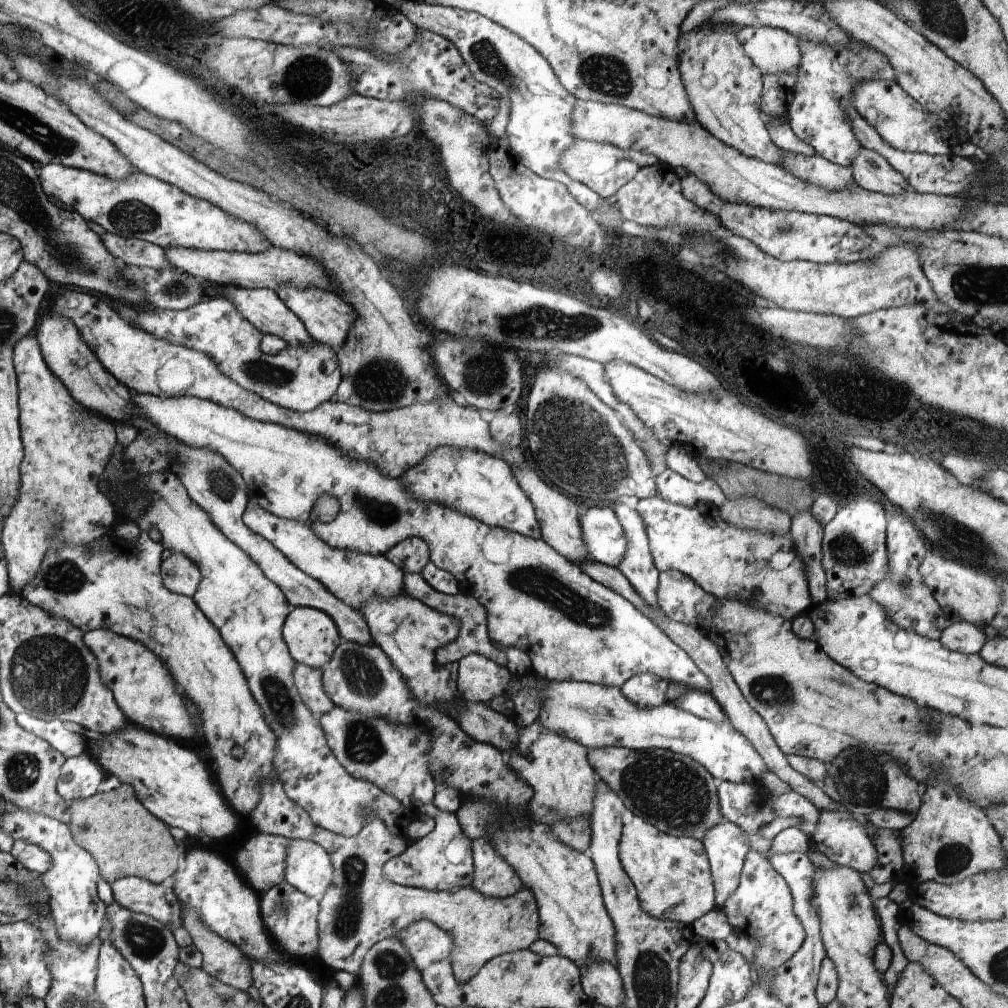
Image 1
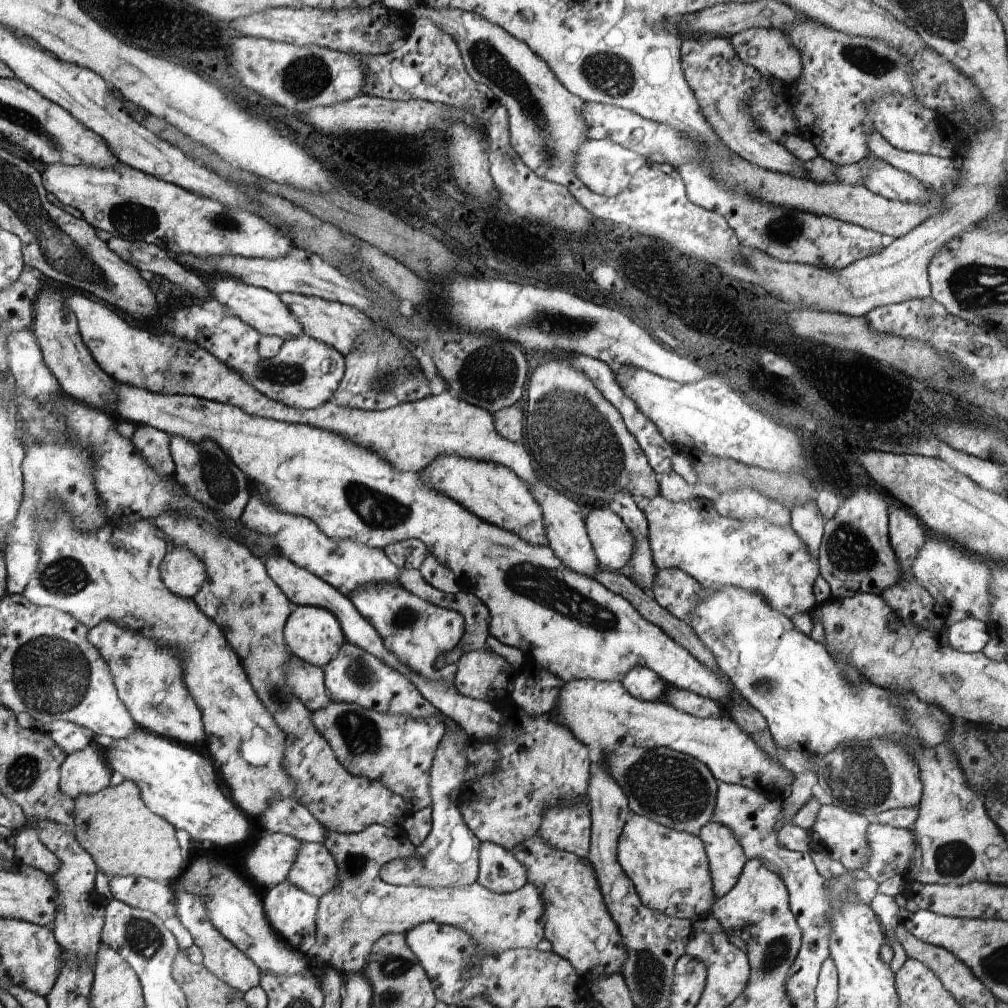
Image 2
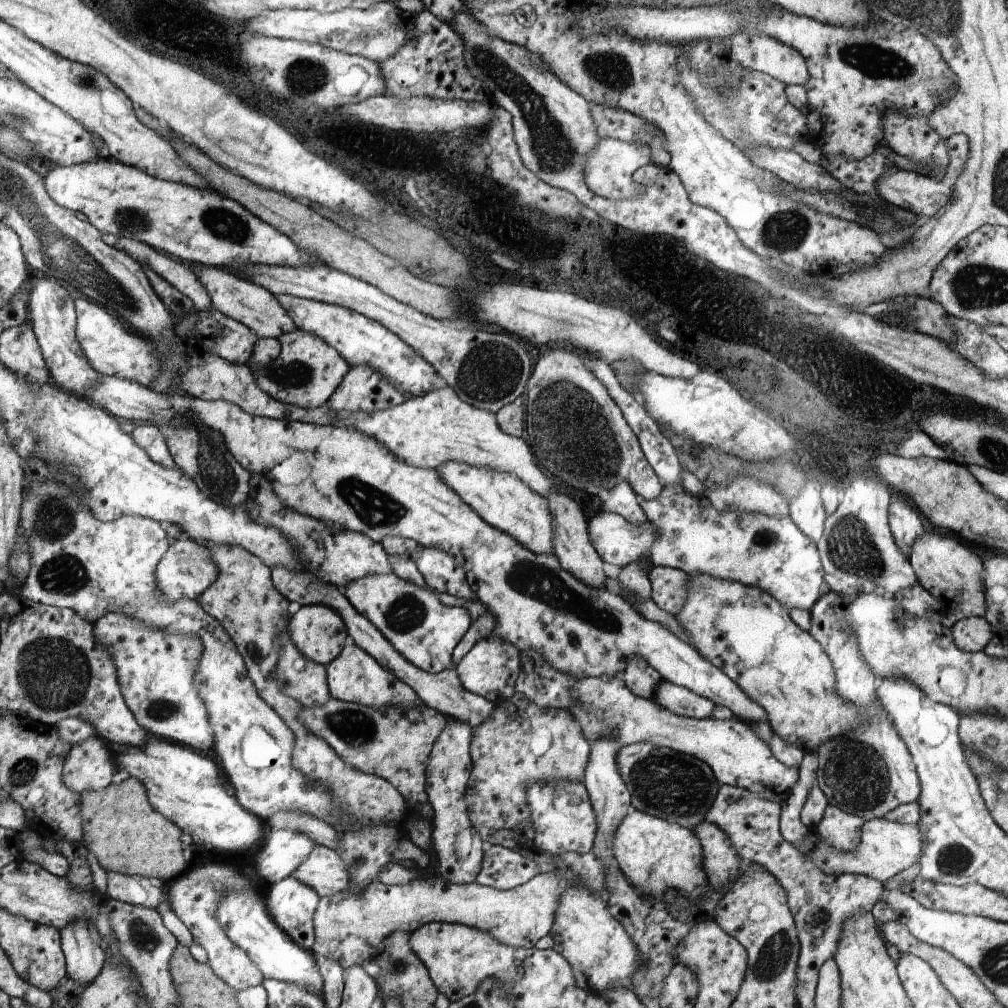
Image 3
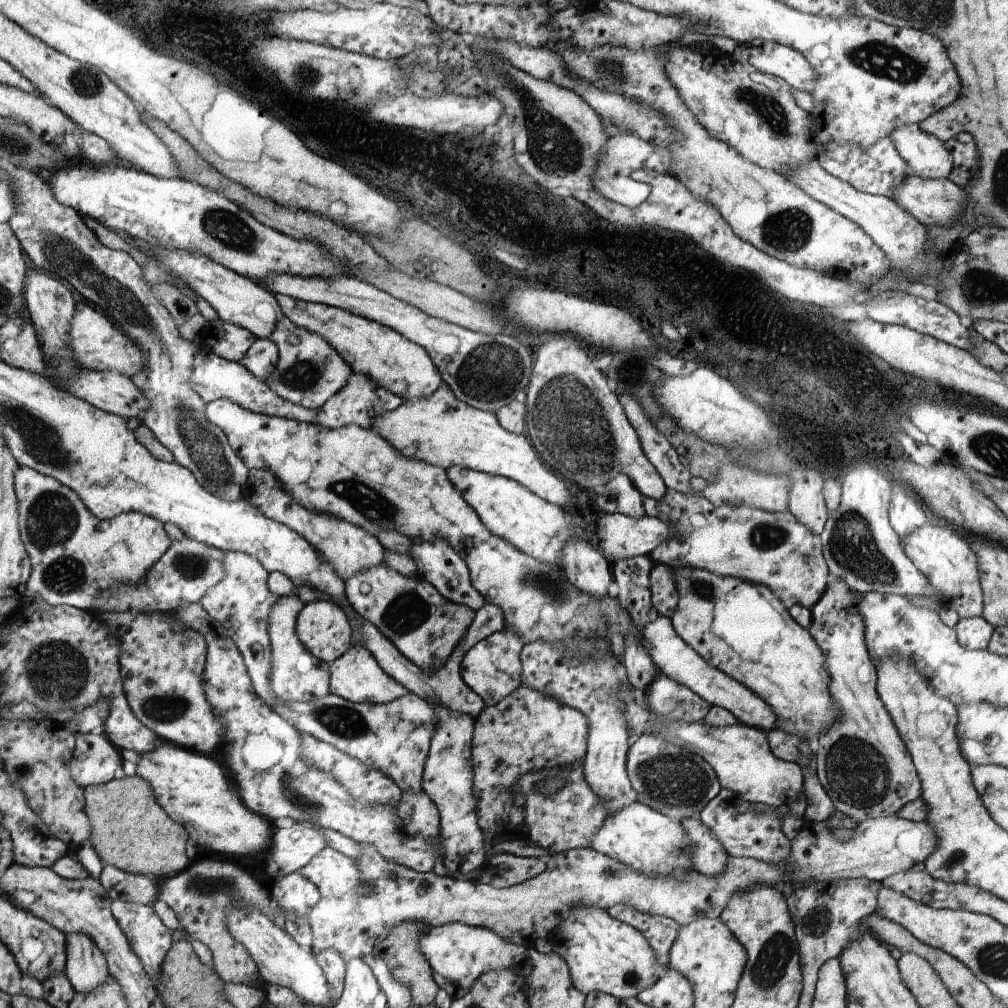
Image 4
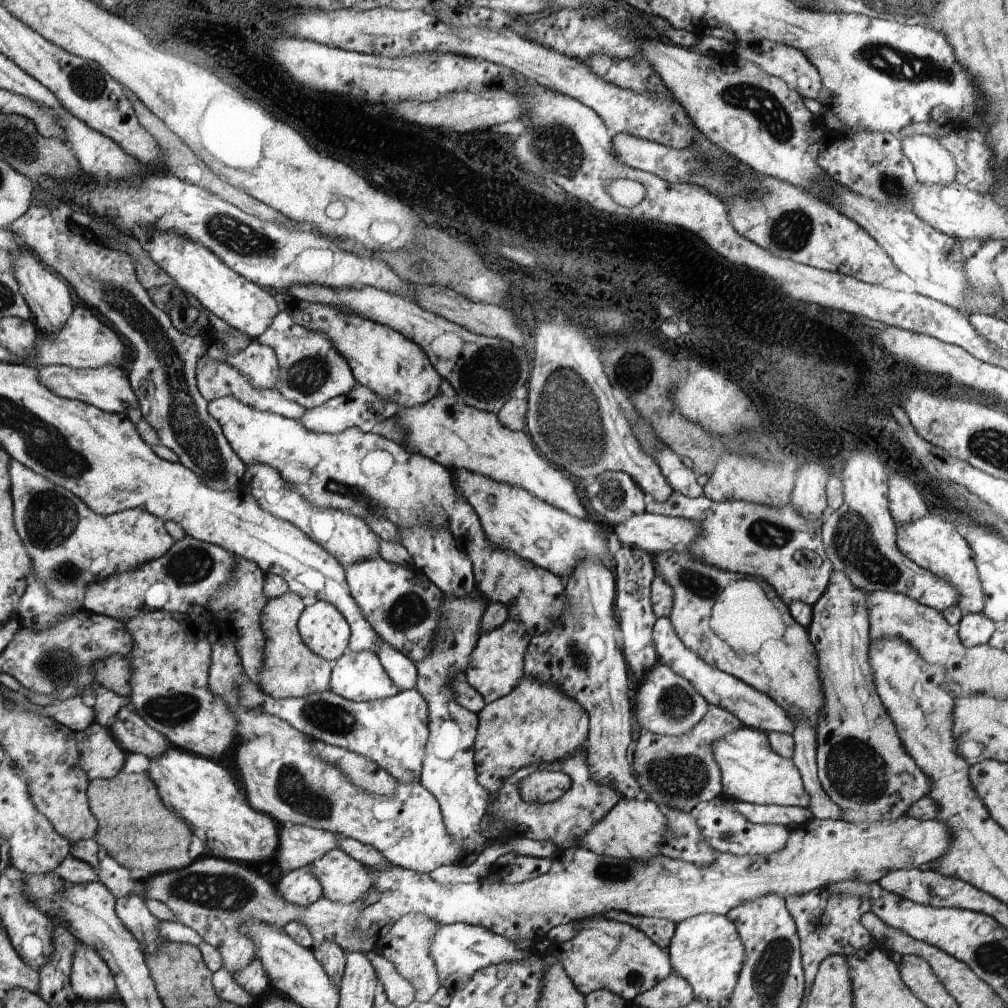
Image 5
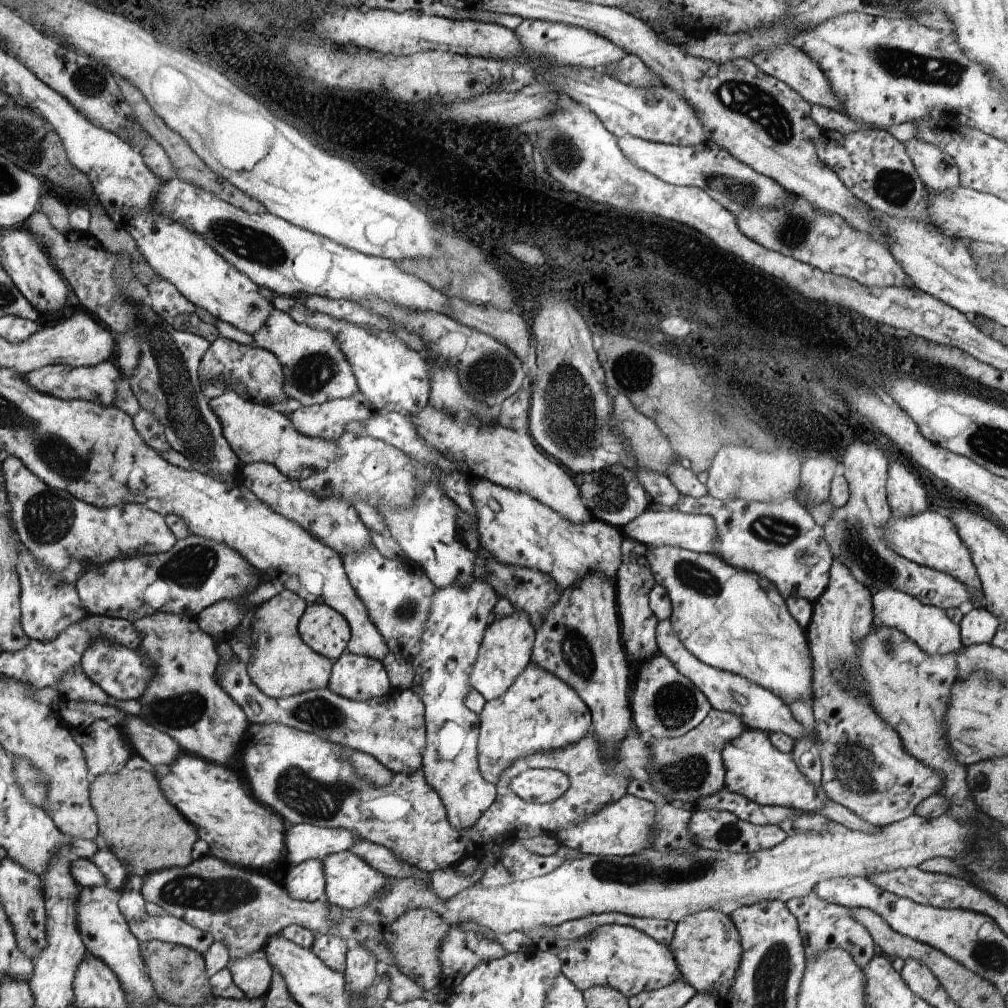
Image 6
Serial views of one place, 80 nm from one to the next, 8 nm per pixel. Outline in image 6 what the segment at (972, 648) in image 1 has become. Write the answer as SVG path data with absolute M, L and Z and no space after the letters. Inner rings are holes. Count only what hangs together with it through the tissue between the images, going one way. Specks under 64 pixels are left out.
M972 609L959 622L960 642L963 646L991 642L999 621L983 609Z

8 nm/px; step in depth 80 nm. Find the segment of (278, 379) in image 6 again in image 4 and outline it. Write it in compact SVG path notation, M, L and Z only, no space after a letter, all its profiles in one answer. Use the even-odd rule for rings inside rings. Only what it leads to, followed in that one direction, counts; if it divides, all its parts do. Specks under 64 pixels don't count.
M256 338L238 362L264 382L278 362L278 347L269 338Z

